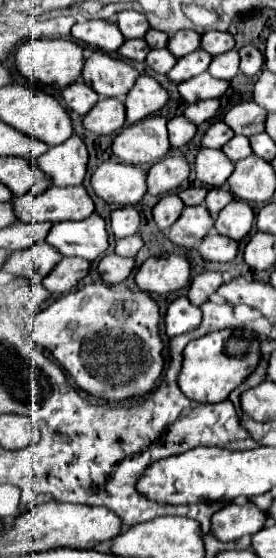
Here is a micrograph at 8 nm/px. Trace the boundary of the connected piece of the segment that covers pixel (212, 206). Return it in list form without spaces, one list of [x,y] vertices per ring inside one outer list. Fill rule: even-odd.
[[[212,188],[212,190],[208,190],[208,194],[206,194],[204,206],[206,206],[206,210],[208,210],[212,216],[216,216],[230,200],[232,200],[230,190],[226,190],[226,188]]]

